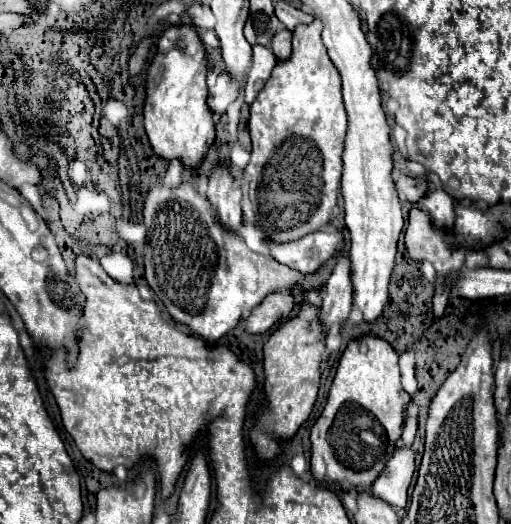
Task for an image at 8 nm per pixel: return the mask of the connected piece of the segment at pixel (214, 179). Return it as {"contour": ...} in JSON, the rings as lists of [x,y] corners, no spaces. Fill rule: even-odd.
{"contour":[[[214,165],[208,177],[208,199],[218,211],[220,223],[230,229],[238,231],[242,225],[242,207],[240,207],[240,187],[234,183],[232,173],[224,165]]]}

